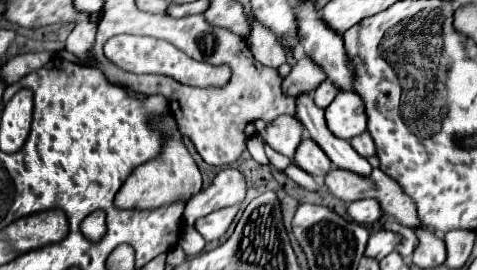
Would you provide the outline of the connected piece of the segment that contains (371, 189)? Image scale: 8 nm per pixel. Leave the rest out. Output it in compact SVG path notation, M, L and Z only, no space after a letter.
M333 167L327 173L327 177L325 177L325 185L335 197L339 197L339 199L343 199L347 203L373 197L373 199L377 199L381 203L385 215L395 217L401 225L405 225L409 229L423 227L423 223L419 223L419 217L417 217L417 211L415 211L415 203L411 203L411 199L407 199L407 195L403 195L403 189L399 187L399 183L395 183L395 179L391 179L389 175L383 175L381 169L373 169L373 175L363 177L363 175L351 175L351 171L339 171L337 167Z

